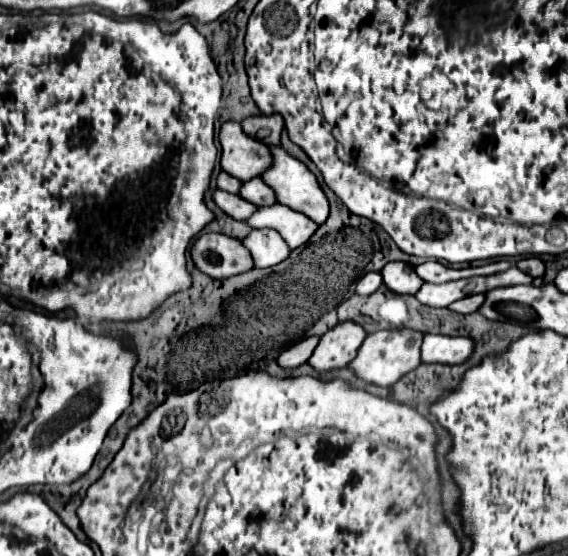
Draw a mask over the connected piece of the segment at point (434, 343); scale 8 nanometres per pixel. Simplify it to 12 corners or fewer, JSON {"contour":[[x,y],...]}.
{"contour":[[423,334],[421,362],[461,364],[471,338]]}

